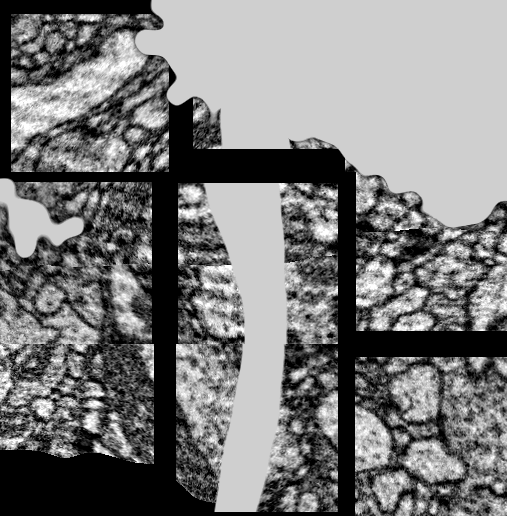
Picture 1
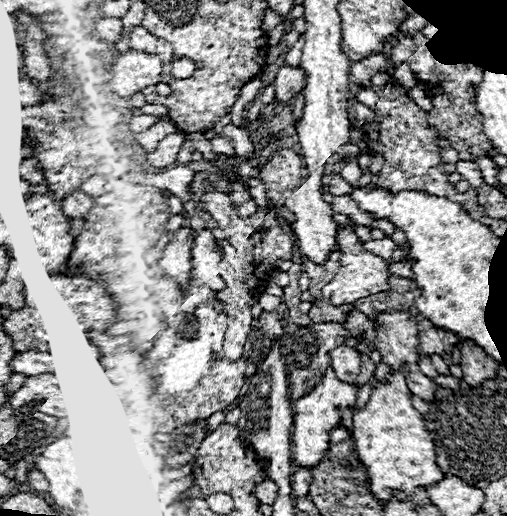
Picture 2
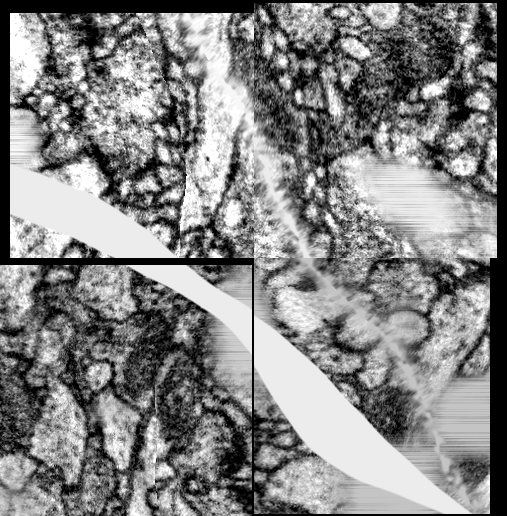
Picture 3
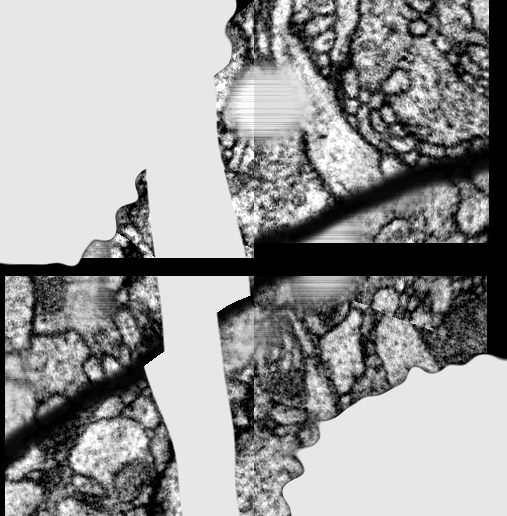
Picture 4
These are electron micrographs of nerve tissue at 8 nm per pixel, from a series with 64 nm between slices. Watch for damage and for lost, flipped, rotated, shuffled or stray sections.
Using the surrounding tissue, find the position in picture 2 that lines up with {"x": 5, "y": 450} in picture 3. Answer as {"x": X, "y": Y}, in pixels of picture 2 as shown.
{"x": 467, "y": 487}

